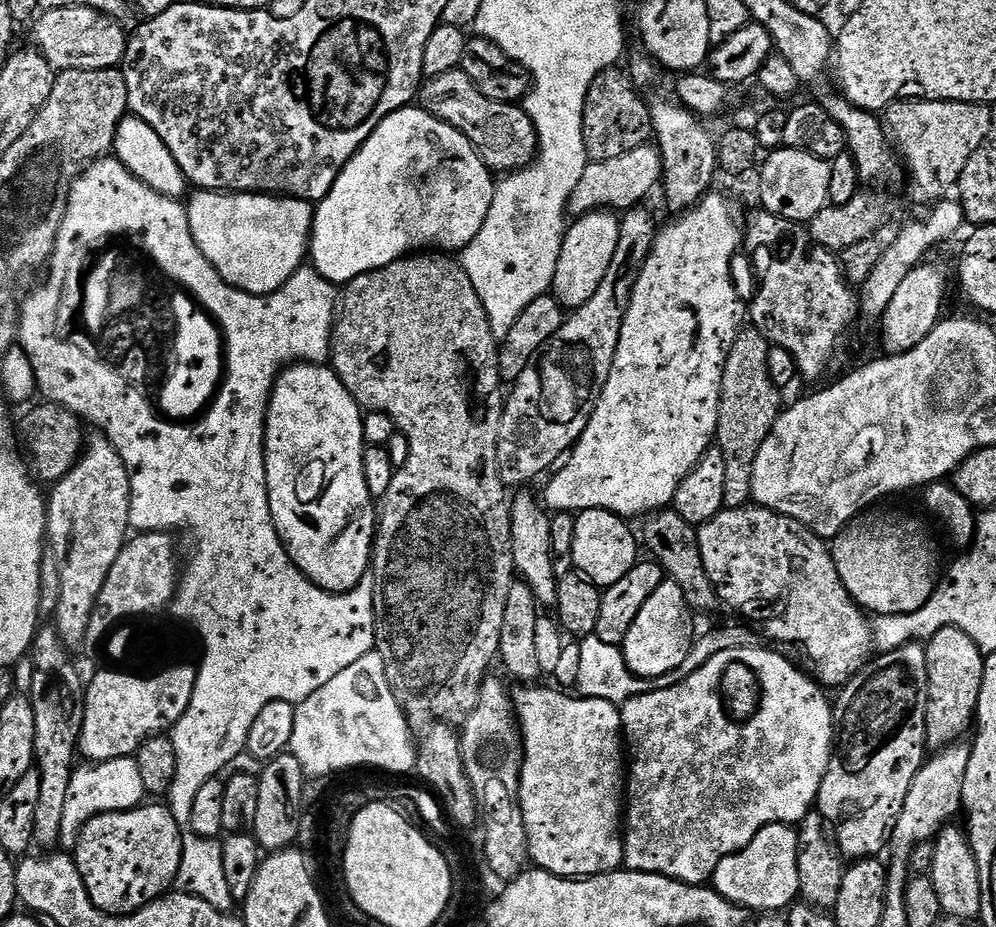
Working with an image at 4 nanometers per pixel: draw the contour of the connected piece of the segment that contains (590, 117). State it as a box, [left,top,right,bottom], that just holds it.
[583,68,653,162]

